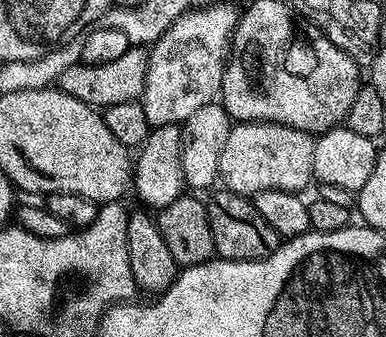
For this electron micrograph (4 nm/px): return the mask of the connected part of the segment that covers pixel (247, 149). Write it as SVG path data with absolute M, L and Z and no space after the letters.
M237 122L226 137L220 158L219 182L235 195L255 197L263 191L303 192L303 187L314 179L314 145L316 139L309 132L287 127L282 123L242 123Z

